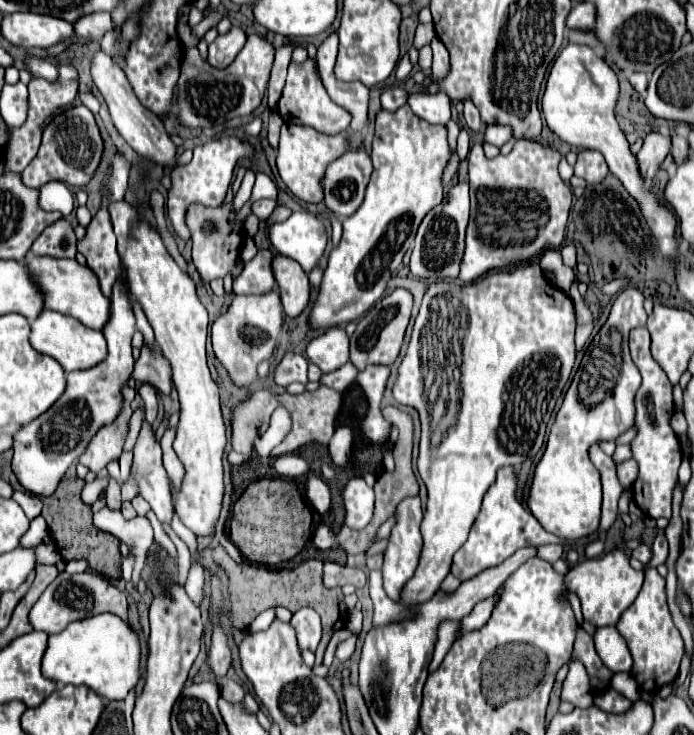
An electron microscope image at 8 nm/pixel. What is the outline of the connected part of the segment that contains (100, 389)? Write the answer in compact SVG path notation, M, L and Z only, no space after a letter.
M122 267L122 275L112 287L110 319L102 329L108 343L106 359L90 369L68 373L64 395L44 415L24 425L13 436L14 456L11 460L11 468L26 491L36 493L40 497L52 495L64 471L84 453L84 447L88 445L88 439L92 439L92 433L96 433L102 425L108 425L112 423L112 419L116 419L122 405L120 387L126 385L134 365L132 345L130 345L134 331L136 331L136 319L132 311L132 293L128 287L126 271Z

